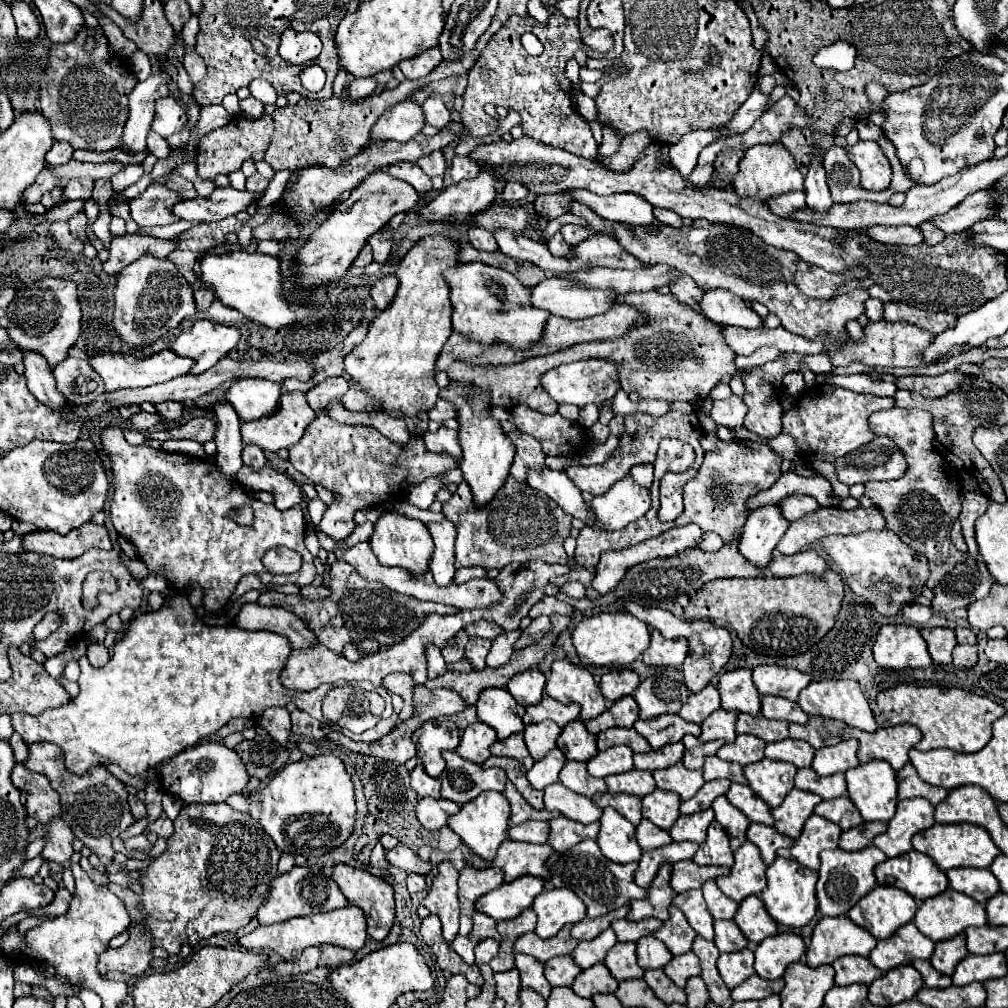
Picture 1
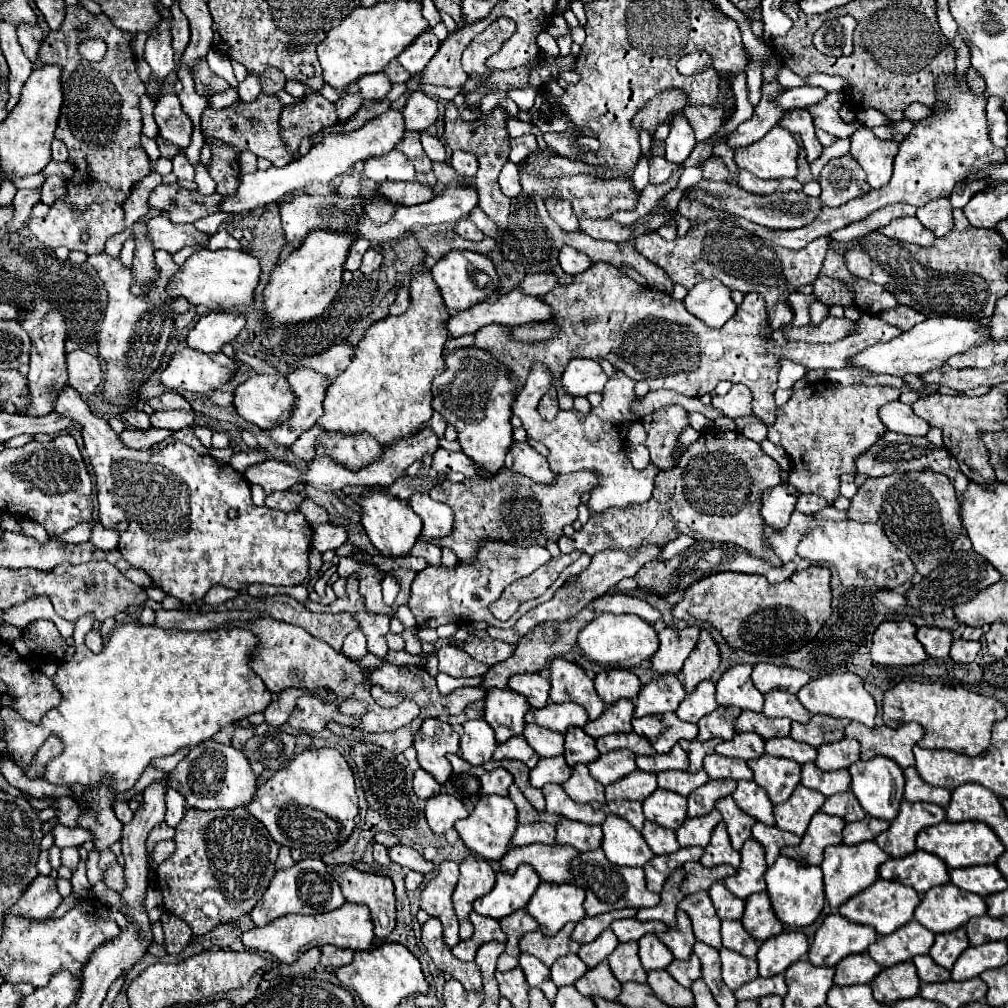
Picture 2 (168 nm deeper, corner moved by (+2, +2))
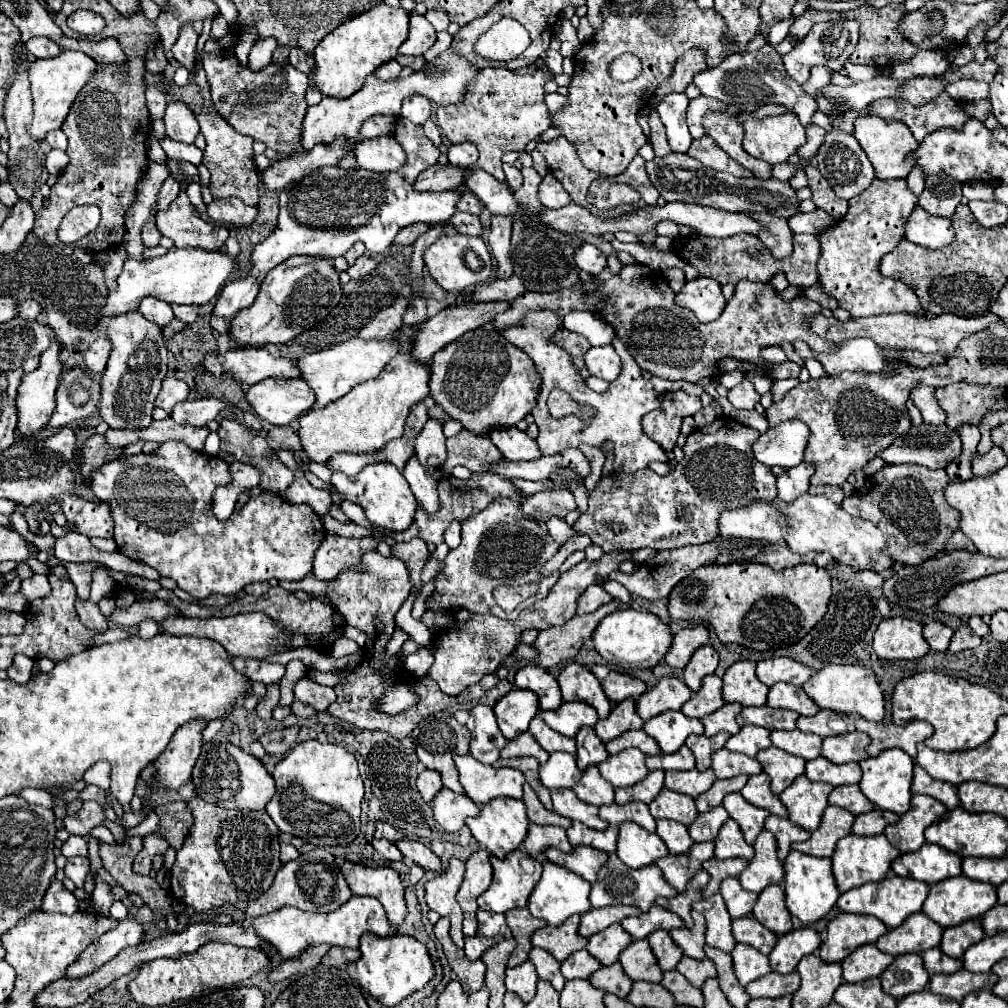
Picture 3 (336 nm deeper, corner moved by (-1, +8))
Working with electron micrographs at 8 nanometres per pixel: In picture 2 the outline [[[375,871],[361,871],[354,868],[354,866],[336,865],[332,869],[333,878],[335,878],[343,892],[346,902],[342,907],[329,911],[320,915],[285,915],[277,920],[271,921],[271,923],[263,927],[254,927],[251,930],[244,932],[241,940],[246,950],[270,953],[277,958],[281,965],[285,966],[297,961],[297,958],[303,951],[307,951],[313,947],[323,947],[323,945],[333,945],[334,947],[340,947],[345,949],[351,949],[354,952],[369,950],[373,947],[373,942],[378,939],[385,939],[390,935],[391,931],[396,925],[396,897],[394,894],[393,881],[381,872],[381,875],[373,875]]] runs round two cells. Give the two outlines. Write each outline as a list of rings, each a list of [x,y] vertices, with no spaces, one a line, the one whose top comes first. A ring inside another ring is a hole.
[[[347,864],[336,865],[332,869],[333,878],[337,880],[346,902],[363,904],[369,908],[375,938],[383,940],[390,935],[396,925],[396,897],[393,881],[383,872],[381,875],[373,875],[375,873],[375,871],[357,870],[353,865]]]
[[[345,902],[342,907],[320,915],[285,915],[263,927],[244,932],[241,940],[246,950],[270,953],[285,966],[297,961],[303,951],[323,945],[333,945],[354,952],[369,950],[376,940],[370,911],[366,905]]]

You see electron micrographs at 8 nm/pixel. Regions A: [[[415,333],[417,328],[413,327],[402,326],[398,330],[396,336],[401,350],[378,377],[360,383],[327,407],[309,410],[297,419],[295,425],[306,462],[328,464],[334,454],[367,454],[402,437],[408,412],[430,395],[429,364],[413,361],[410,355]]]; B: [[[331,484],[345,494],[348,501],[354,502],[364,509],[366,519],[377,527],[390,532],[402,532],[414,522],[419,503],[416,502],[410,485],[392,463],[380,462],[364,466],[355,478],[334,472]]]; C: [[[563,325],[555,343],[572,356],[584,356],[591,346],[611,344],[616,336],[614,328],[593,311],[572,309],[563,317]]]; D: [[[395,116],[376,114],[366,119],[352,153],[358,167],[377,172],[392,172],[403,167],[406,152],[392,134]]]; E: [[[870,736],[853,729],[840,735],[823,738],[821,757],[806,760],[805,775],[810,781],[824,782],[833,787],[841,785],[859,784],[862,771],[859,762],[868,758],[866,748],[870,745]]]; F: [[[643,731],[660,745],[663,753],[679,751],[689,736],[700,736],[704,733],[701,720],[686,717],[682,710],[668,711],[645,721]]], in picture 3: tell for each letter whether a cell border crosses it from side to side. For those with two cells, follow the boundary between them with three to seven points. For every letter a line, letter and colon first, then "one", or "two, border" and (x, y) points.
A: one
B: one
C: two, border (564, 328), (582, 335), (591, 345)
D: two, border (391, 133), (372, 137), (360, 137)
E: two, border (821, 756), (823, 755), (831, 762), (838, 764), (850, 761), (858, 762)
F: one

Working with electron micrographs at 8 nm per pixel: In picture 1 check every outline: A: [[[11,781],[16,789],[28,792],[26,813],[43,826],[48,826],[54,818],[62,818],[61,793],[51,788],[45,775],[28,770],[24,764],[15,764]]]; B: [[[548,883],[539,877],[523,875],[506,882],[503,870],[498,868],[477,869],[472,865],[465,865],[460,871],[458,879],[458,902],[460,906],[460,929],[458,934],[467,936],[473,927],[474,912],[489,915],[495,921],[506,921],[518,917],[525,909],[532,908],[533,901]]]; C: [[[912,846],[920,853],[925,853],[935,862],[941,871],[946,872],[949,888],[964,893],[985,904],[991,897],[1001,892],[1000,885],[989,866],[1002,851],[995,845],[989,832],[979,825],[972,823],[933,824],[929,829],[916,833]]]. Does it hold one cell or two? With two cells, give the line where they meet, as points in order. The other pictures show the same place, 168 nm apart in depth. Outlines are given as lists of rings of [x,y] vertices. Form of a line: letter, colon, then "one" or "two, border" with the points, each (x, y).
A: one
B: two, border (504, 880), (495, 888), (485, 892), (474, 903), (476, 911)
C: two, border (988, 868), (953, 867), (945, 871)

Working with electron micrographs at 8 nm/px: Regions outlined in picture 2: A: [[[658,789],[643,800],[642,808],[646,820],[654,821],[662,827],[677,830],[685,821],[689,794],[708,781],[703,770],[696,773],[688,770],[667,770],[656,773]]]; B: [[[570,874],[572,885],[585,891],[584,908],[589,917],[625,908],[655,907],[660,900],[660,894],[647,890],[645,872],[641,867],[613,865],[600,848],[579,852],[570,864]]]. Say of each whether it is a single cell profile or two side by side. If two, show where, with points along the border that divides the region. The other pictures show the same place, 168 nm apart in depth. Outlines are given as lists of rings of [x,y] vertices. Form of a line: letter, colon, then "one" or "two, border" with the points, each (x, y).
A: two, border (658, 788), (672, 790), (685, 798)
B: one

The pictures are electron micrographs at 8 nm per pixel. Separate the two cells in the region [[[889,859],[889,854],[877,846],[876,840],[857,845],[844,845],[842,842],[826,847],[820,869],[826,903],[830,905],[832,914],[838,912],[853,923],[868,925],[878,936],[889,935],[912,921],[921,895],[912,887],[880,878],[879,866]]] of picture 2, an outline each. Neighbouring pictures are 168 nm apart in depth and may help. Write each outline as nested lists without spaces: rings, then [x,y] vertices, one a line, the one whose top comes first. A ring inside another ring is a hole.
[[[876,840],[857,845],[844,845],[842,842],[840,845],[826,847],[820,869],[823,873],[826,903],[830,905],[832,914],[838,912],[841,904],[873,885],[880,878],[879,866],[889,859],[889,854],[877,846]]]
[[[877,878],[877,881],[865,891],[860,891],[849,901],[841,904],[838,913],[853,923],[868,925],[875,929],[878,936],[889,935],[913,920],[914,911],[920,903],[920,896],[920,893],[917,893],[912,887]]]

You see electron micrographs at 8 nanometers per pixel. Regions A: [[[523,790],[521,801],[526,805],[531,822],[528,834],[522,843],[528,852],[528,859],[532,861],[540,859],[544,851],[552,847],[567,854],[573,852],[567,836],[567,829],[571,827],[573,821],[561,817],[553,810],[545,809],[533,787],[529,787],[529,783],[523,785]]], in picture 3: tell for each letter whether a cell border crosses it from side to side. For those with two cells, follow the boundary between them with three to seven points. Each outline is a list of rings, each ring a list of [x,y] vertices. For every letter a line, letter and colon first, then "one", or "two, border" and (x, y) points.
A: two, border (531, 823), (557, 825), (566, 830)

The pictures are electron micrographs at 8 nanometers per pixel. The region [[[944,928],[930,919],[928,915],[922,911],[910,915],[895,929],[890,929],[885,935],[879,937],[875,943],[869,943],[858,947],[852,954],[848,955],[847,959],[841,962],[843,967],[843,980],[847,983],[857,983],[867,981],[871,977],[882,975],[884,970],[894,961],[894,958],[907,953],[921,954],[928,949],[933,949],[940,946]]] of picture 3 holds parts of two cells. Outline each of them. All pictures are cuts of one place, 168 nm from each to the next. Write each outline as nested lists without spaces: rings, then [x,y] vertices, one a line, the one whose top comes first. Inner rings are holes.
[[[922,911],[910,915],[895,929],[890,929],[875,942],[883,953],[899,957],[907,953],[921,954],[940,946],[944,928]]]
[[[875,943],[860,946],[841,962],[843,980],[847,983],[857,983],[878,977],[889,967],[894,958],[889,953],[881,952]]]

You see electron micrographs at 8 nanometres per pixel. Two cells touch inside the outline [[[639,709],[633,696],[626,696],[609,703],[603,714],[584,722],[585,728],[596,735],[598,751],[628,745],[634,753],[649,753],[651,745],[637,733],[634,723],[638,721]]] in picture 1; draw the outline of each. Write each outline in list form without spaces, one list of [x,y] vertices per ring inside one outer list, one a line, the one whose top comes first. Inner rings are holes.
[[[626,696],[609,703],[608,709],[603,714],[584,722],[584,724],[589,733],[597,736],[598,733],[612,729],[612,727],[634,728],[634,723],[639,718],[639,709],[635,698]]]
[[[612,727],[612,729],[602,731],[596,736],[596,745],[598,751],[606,751],[619,745],[628,745],[634,753],[649,753],[652,751],[649,742],[639,735],[635,728]]]

